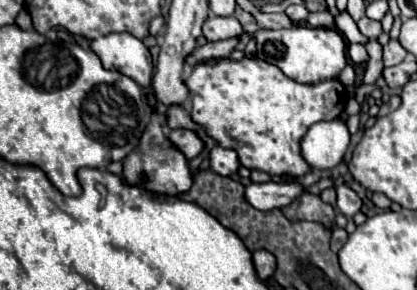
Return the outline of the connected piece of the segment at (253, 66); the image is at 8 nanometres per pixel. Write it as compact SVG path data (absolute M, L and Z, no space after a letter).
M257 57L241 61L219 59L215 65L197 65L185 79L193 93L193 119L219 141L221 147L235 149L241 165L267 171L269 175L301 177L311 173L301 159L301 139L313 123L337 119L347 105L345 85L337 79L301 85L283 75L275 65Z

